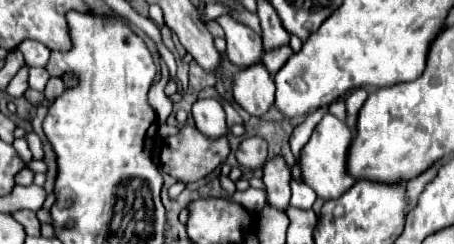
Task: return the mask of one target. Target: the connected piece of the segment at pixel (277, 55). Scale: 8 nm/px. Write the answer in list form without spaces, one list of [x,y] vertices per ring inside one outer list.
[[[283,45],[279,49],[273,49],[273,51],[265,51],[263,53],[263,63],[267,69],[271,69],[269,73],[275,75],[275,71],[279,71],[281,63],[285,63],[285,59],[289,59],[293,55],[293,49],[289,45]]]

